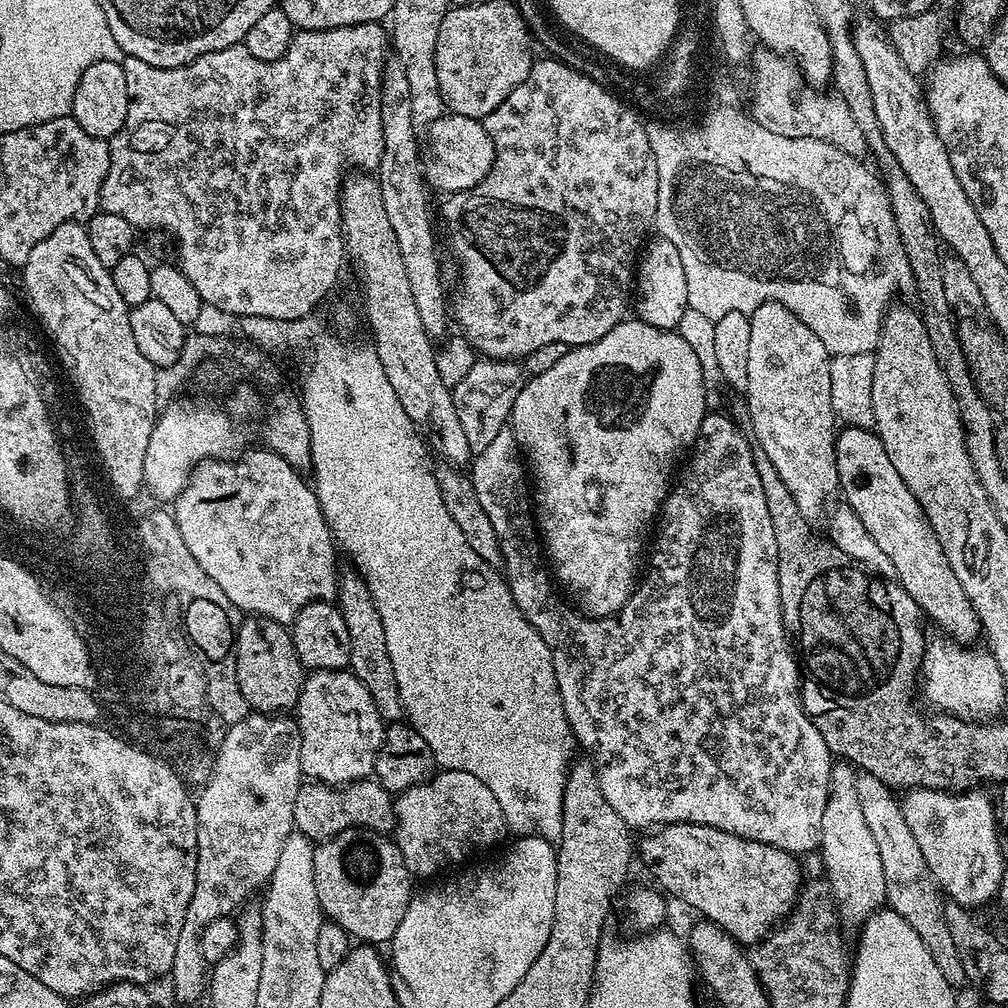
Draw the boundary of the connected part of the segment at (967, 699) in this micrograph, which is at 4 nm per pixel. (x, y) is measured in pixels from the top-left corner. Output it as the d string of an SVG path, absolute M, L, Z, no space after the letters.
M934 638L927 641L924 659L920 662L918 688L933 704L937 713L948 713L959 716L962 720L973 722L985 718L996 718L1004 708L1004 688L1006 682L1002 678L1002 670L998 670L998 662L991 652L980 646L965 646L955 640Z

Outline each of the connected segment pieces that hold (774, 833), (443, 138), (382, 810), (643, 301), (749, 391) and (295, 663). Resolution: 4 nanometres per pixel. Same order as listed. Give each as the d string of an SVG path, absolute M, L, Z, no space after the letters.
M705 415L696 435L695 445L690 452L692 461L689 462L688 469L681 476L679 473L678 479L671 485L658 513L656 541L653 544L651 541L650 548L653 548L653 552L649 560L647 557L646 571L637 583L632 597L614 616L593 618L583 615L575 607L567 603L564 605L560 601L559 594L552 589L554 580L546 567L542 544L538 539L538 520L534 515L534 500L530 495L526 464L522 459L520 443L516 441L516 435L512 431L499 432L494 437L494 442L486 446L486 450L477 452L471 457L470 479L474 486L474 494L478 494L478 502L482 502L482 510L486 510L490 522L494 525L494 534L500 543L502 575L507 583L508 593L514 598L518 610L522 610L524 617L532 623L534 630L538 630L542 642L546 642L550 650L550 658L554 662L554 678L558 678L562 706L568 724L572 728L575 743L579 747L581 744L589 752L585 753L596 768L598 786L602 786L602 794L606 794L606 802L614 806L618 818L622 818L622 822L626 822L632 830L637 830L636 828L648 830L653 826L665 824L701 824L741 836L743 840L769 844L784 852L812 854L820 846L822 814L828 801L834 755L822 740L822 734L815 728L812 719L804 712L801 670L794 659L790 640L785 635L784 619L780 609L778 542L774 542L774 522L770 522L766 494L762 494L762 478L758 478L758 470L754 466L753 445L749 437L747 435L744 437L736 428L739 428L737 421L733 420L731 415Z
M443 114L426 129L428 135L428 150L426 146L426 159L423 161L424 179L440 194L451 194L470 190L478 182L482 182L492 171L492 163L496 157L494 146L490 142L490 134L486 134L483 123L474 118L466 118L455 114Z
M376 778L356 780L343 786L304 782L294 801L293 822L295 831L313 842L328 840L347 828L370 828L388 834L396 827L396 805L393 793L388 793Z
M652 239L643 245L634 268L634 312L636 308L635 315L641 324L672 330L684 312L689 311L686 274L682 270L682 258L678 258L678 250L674 250L674 242Z
M768 300L762 306L758 306L749 315L750 322L750 355L748 361L748 369L746 370L746 386L743 391L746 393L746 407L748 410L747 423L752 424L751 435L756 435L755 443L766 454L766 458L770 458L770 462L774 466L774 470L778 472L778 478L782 478L782 482L786 484L786 490L790 490L790 494L794 496L794 502L798 504L798 510L802 514L802 518L808 520L812 526L820 520L823 521L826 516L826 508L824 512L824 503L831 498L832 495L837 495L840 487L840 479L838 478L838 470L836 469L836 438L838 435L837 429L832 429L835 424L838 424L836 413L831 408L830 396L830 353L826 350L826 346L822 346L822 338L818 338L818 334L814 334L814 330L810 330L810 326L806 326L806 322L802 322L802 318L798 318L786 306L782 306L778 302Z
M249 615L241 619L234 632L234 665L241 694L253 713L284 714L295 709L306 669L294 650L292 633L285 625L265 616Z

